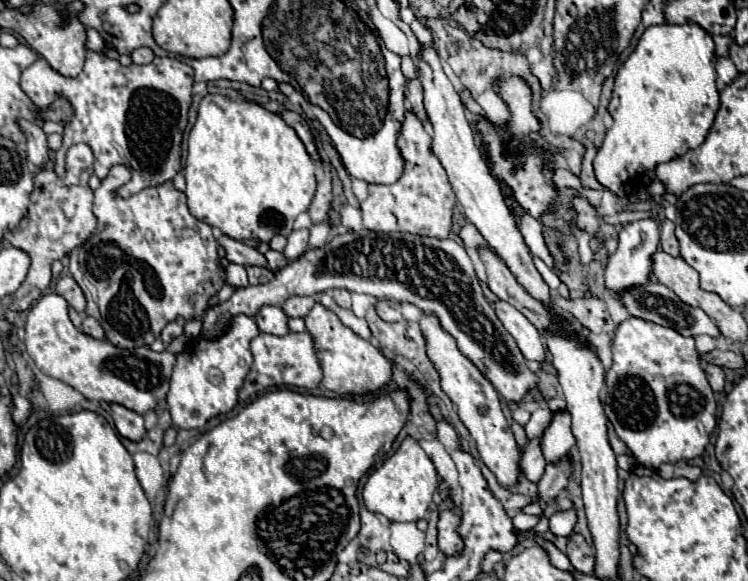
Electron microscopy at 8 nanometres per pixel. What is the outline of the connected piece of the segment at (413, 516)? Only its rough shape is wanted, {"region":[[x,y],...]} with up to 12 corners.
{"region":[[416,439],[370,473],[364,505],[388,521],[418,521],[438,473]]}

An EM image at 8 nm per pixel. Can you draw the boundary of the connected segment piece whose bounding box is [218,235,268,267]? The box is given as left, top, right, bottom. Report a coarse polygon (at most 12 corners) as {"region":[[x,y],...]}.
{"region":[[218,239],[226,259],[242,265],[268,267],[260,251],[230,239]]}

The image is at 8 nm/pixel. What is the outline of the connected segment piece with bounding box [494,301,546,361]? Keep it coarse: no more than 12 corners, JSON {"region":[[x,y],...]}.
{"region":[[516,307],[494,311],[526,359],[546,359],[538,329]]}

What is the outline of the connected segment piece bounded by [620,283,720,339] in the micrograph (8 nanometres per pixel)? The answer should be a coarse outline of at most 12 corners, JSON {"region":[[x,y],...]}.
{"region":[[666,285],[632,287],[620,299],[632,317],[684,337],[720,337],[702,309]]}

